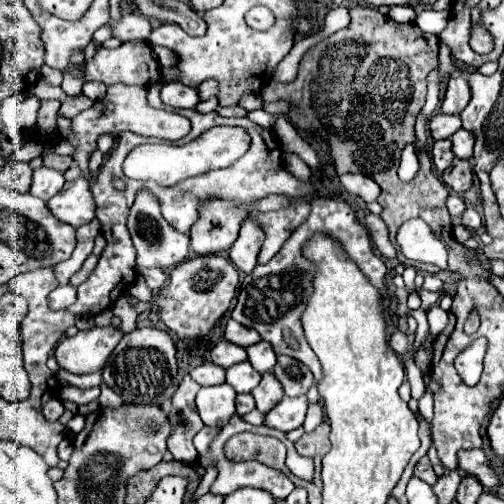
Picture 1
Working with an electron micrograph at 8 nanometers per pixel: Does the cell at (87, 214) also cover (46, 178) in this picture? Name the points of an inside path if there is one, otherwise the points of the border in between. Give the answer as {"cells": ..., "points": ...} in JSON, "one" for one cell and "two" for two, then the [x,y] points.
{"cells":"two","points":[[47,203],[53,196],[55,196],[55,194],[61,192],[61,190],[64,188],[64,185],[66,184],[66,181]]}

